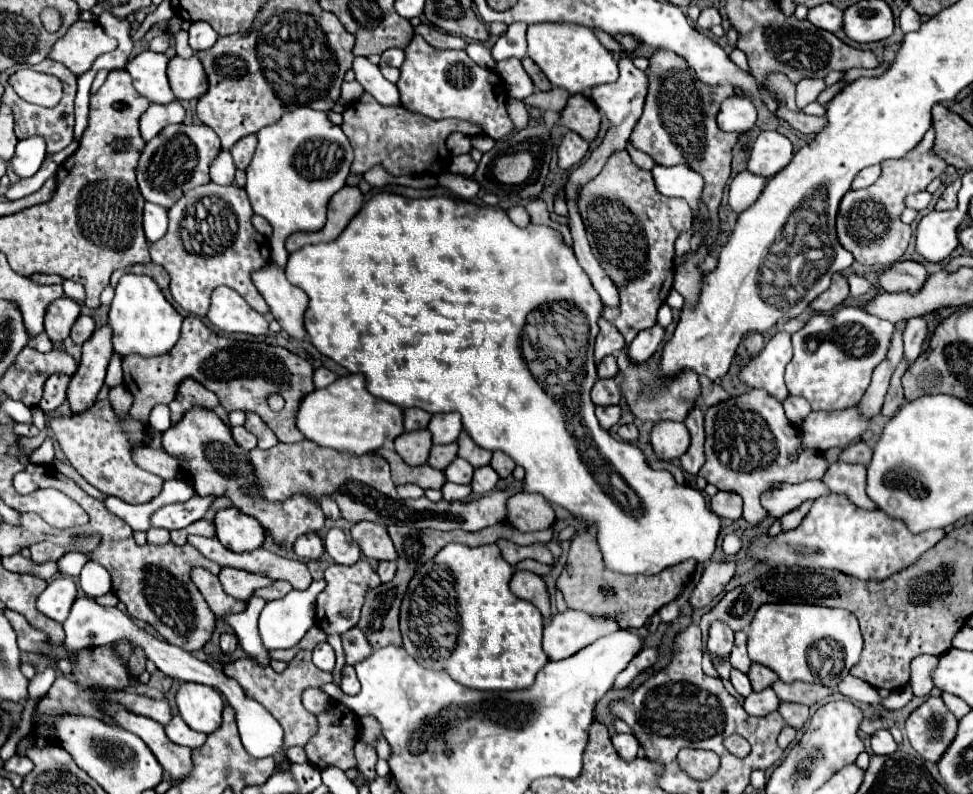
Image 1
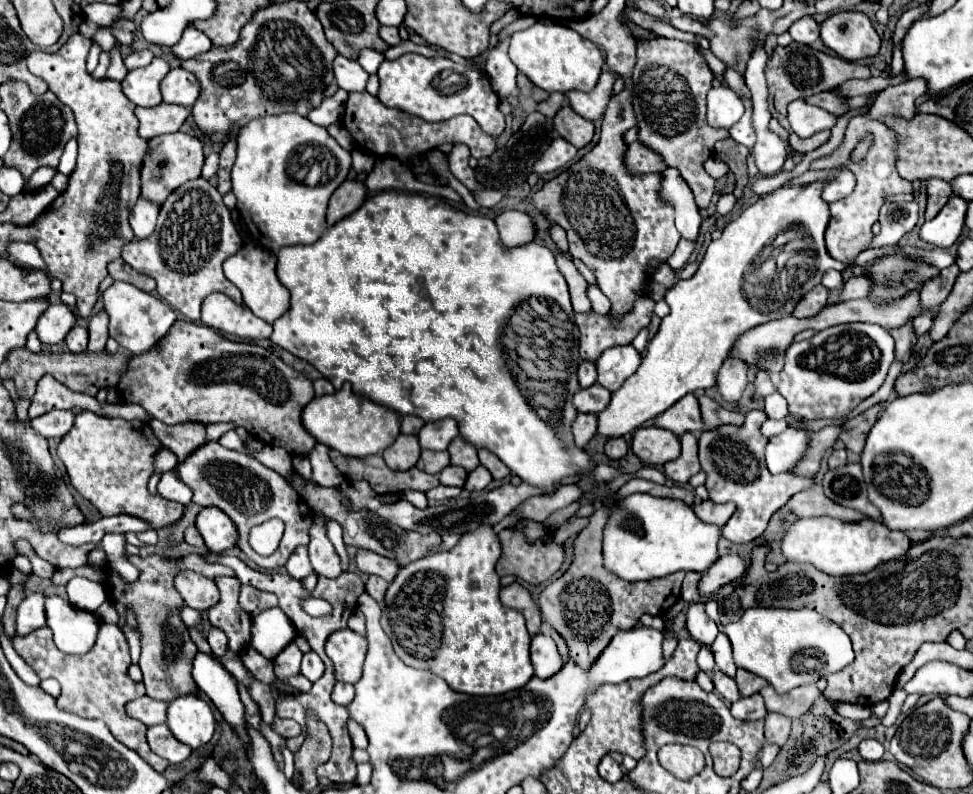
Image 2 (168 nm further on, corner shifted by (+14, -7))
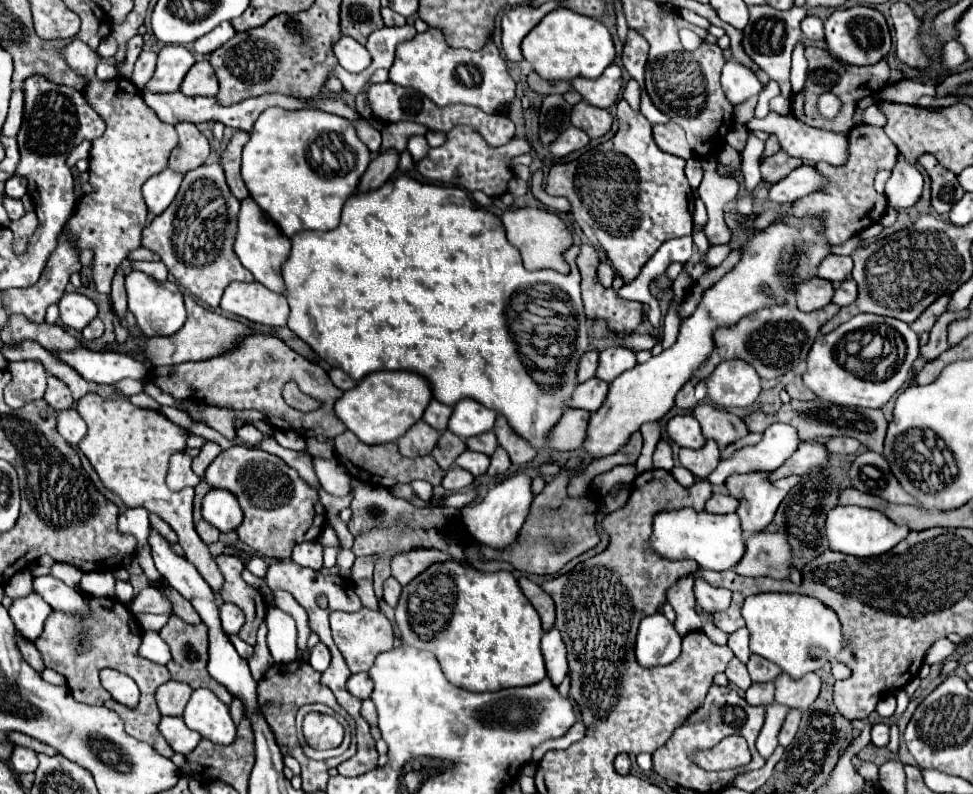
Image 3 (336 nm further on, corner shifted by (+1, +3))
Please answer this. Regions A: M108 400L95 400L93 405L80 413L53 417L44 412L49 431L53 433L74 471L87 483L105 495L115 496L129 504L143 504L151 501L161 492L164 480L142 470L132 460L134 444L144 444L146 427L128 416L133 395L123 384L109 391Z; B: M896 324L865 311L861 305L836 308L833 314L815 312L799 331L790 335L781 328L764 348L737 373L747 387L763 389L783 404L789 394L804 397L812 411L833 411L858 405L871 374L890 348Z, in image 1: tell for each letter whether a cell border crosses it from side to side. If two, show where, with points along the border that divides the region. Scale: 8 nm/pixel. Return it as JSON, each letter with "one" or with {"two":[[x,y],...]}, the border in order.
{"A":{"two":[[108,400],[114,414],[120,420],[127,416]]},"B":{"two":[[791,335],[789,339],[792,354],[784,366],[783,372],[784,385],[789,393]]}}

